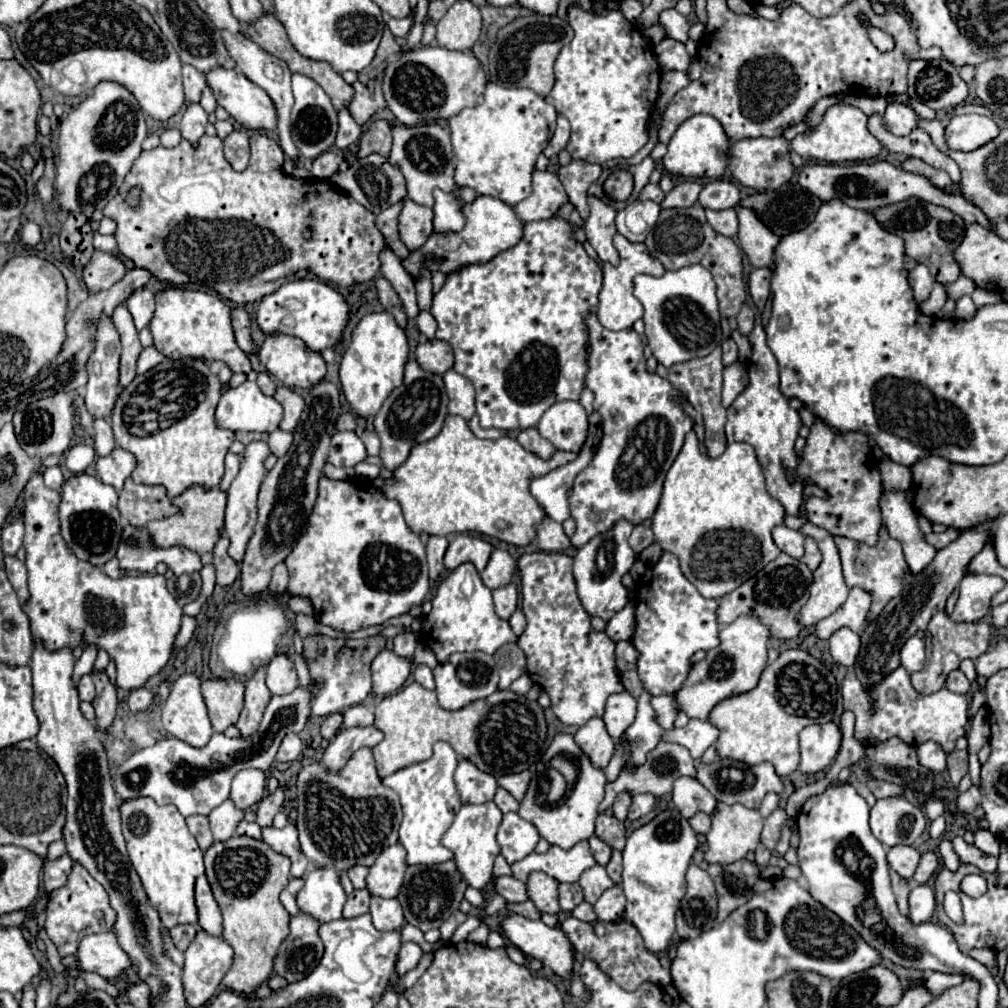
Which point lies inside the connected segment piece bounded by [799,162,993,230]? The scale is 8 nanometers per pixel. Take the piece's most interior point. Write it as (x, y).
(866, 186)

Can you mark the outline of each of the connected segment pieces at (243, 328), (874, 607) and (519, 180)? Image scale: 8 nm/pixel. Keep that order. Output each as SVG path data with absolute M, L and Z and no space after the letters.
M233 308L231 310L231 324L233 324L233 332L235 332L235 340L239 344L239 348L245 354L255 352L255 344L251 340L251 320L245 308Z
M885 526L879 530L879 542L873 548L863 544L863 542L847 540L847 538L841 538L841 536L835 536L835 542L837 542L839 554L841 554L843 574L845 574L847 586L849 588L859 586L859 588L863 588L865 592L871 594L871 610L867 614L867 620L875 620L883 612L885 604L891 598L899 596L901 590L905 588L905 584L909 584L909 580L911 580L911 572L909 572L909 566L905 562L901 544L897 540L891 540Z
M489 82L481 104L461 110L449 120L451 142L457 158L455 182L469 186L477 194L503 200L509 206L531 194L531 174L535 160L549 142L557 112L545 98L529 88L503 88Z

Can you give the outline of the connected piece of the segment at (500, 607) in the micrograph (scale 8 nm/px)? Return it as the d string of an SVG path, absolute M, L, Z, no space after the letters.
M513 582L493 590L493 600L495 600L497 616L503 618L503 620L509 620L509 616L517 608L517 598L519 598L519 594L517 594L517 586Z

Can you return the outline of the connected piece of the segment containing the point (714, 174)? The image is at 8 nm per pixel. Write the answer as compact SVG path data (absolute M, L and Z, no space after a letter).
M697 114L691 116L689 120L685 120L675 134L671 136L669 144L667 144L667 154L661 158L663 168L669 174L677 174L677 176L687 176L687 178L719 178L729 164L729 138L725 136L725 130L721 128L721 124L707 114Z

